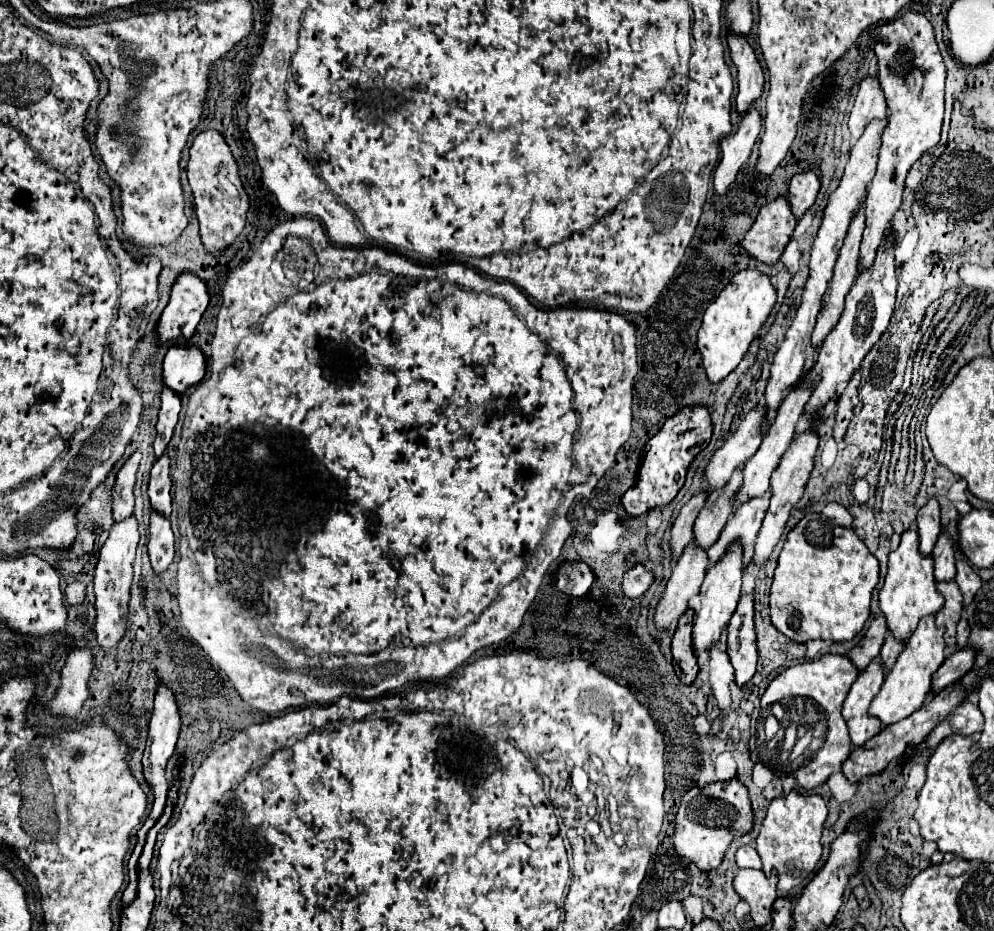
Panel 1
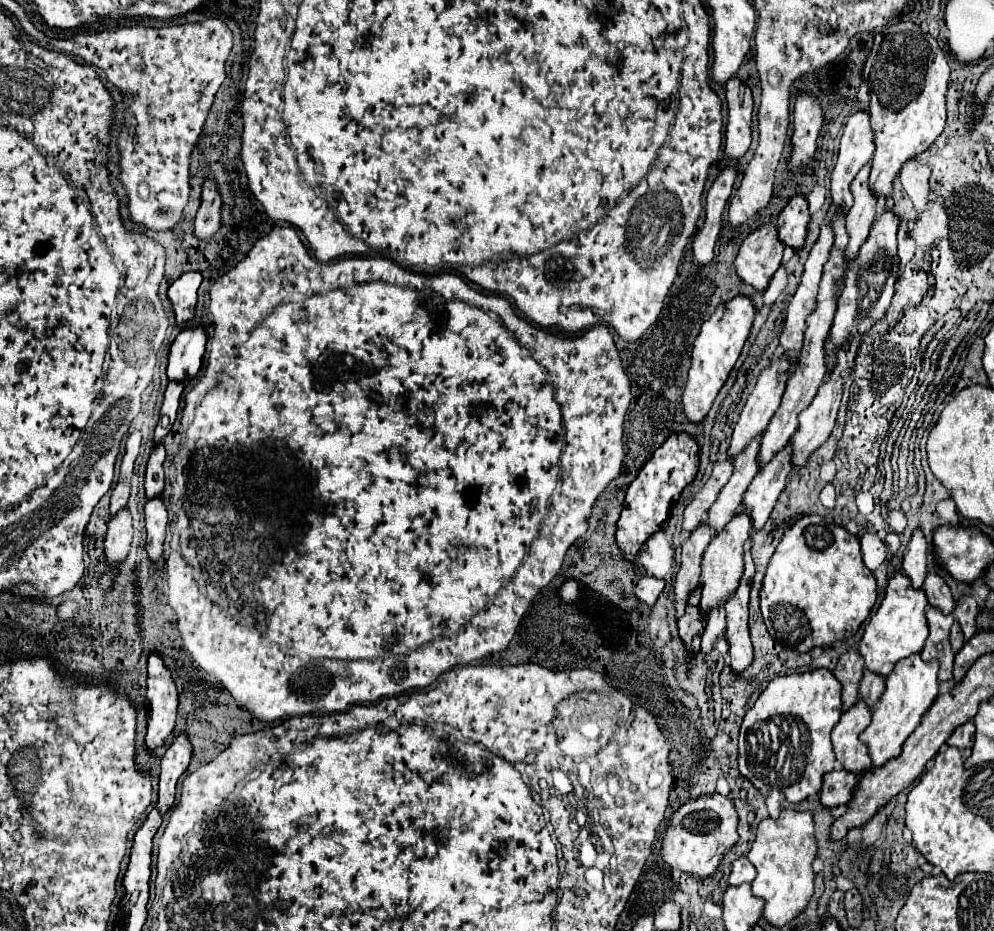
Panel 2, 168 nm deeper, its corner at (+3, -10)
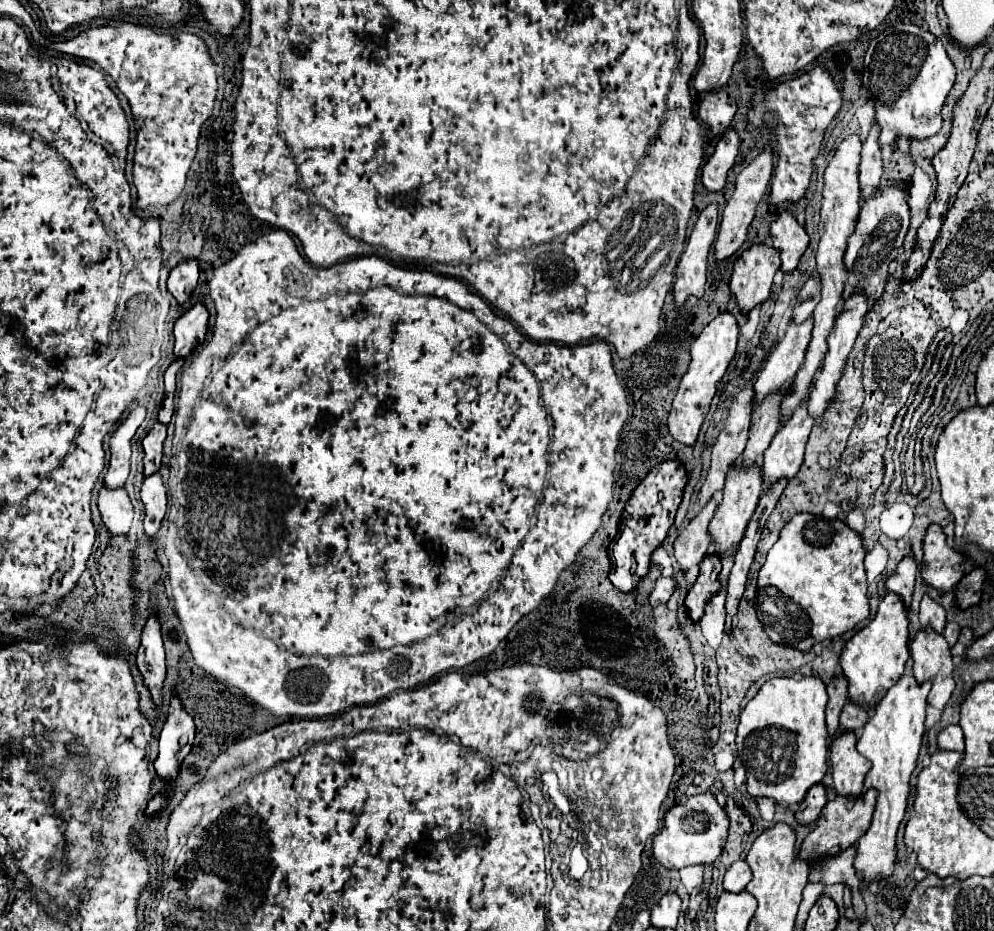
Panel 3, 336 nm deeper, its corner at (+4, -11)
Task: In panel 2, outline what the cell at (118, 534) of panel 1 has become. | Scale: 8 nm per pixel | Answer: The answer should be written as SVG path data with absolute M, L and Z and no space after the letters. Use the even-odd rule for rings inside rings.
M128 508L120 510L112 520L108 522L108 534L104 540L104 556L106 556L106 570L100 576L102 592L112 590L116 574L120 570L120 564L126 560L132 544L132 516Z

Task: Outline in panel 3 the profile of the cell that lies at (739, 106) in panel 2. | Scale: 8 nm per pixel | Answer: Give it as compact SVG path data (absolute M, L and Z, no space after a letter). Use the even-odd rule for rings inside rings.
M729 129L725 131L725 135L721 135L721 141L717 143L715 153L709 157L709 161L701 171L701 183L707 191L717 193L725 187L725 179L729 169L735 163L737 151L739 151L739 137L733 129Z

